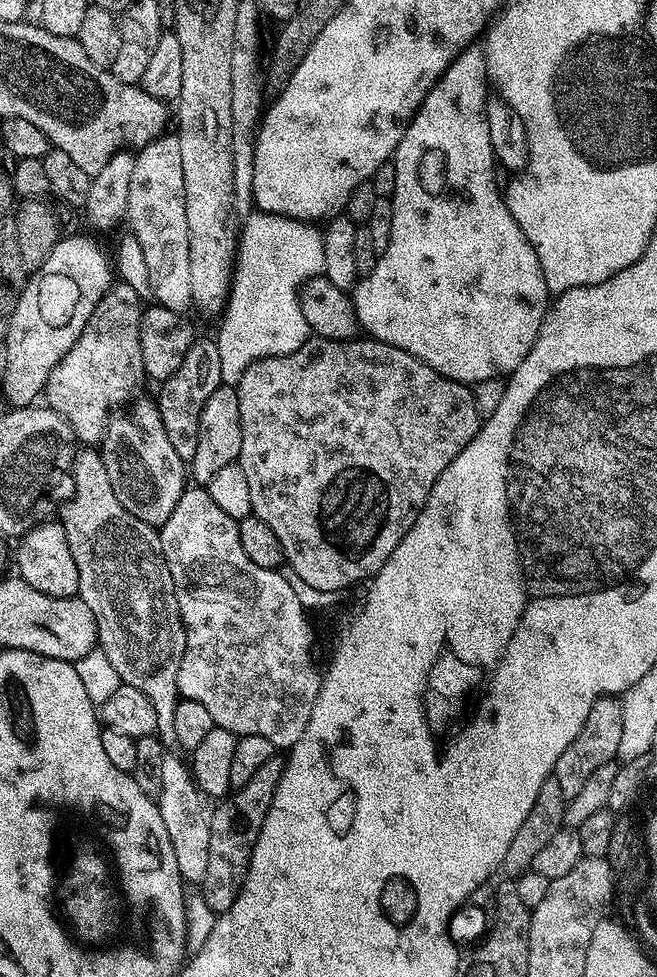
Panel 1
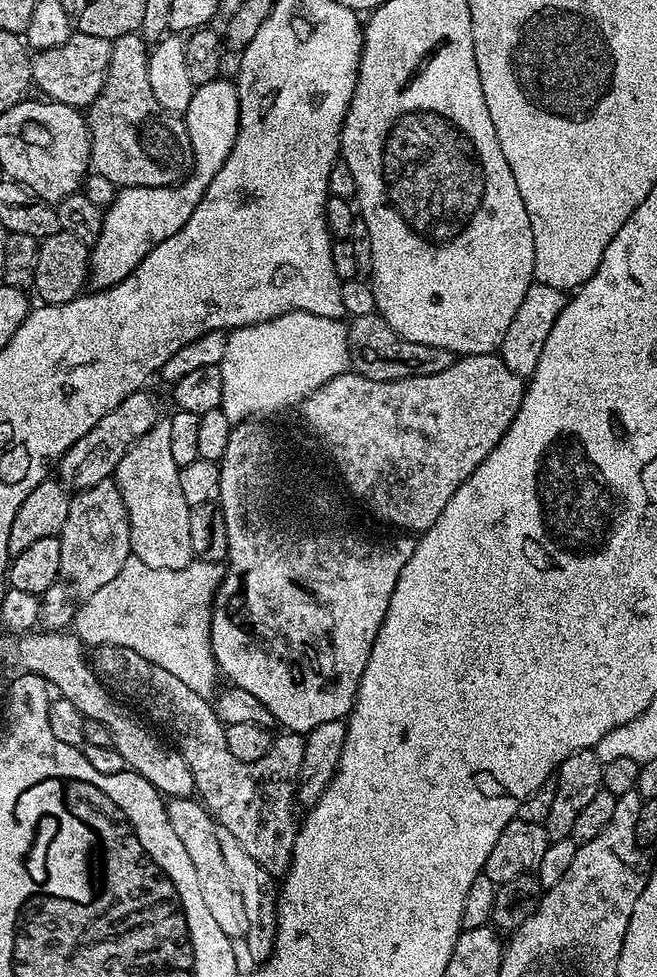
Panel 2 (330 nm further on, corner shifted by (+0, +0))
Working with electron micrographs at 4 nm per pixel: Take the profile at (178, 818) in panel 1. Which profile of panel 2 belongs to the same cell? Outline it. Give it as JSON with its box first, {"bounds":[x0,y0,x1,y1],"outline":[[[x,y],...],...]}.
{"bounds":[167,796,248,938],"outline":[[[173,796],[167,801],[167,805],[170,826],[174,826],[174,834],[178,834],[182,847],[186,849],[186,855],[194,866],[194,874],[198,874],[198,887],[202,889],[202,898],[206,901],[214,922],[221,928],[222,934],[243,938],[248,933],[246,910],[242,906],[242,894],[238,894],[238,886],[234,886],[234,878],[222,858],[216,821],[203,803],[192,796]]]}

